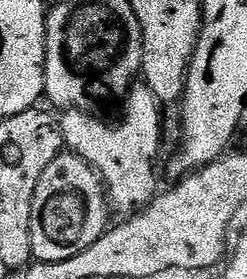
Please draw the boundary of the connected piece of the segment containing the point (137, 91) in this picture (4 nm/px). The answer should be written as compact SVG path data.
M143 84L133 85L126 95L124 106L124 119L117 126L111 126L100 118L95 118L95 113L71 109L61 113L58 118L60 134L64 137L64 145L71 153L77 154L97 170L104 180L104 189L110 199L111 205L124 212L136 212L148 205L157 197L156 190L156 157L160 154L160 110L161 103L157 102L154 92Z

